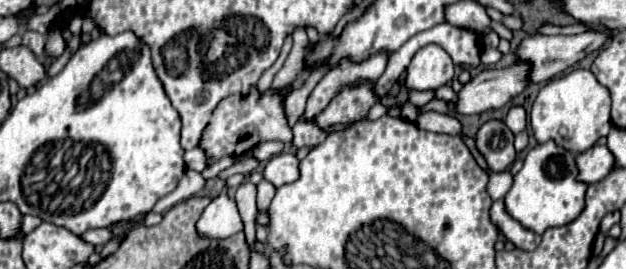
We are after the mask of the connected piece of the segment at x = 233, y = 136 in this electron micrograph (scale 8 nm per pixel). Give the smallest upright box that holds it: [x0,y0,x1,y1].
[199,88,293,166]

